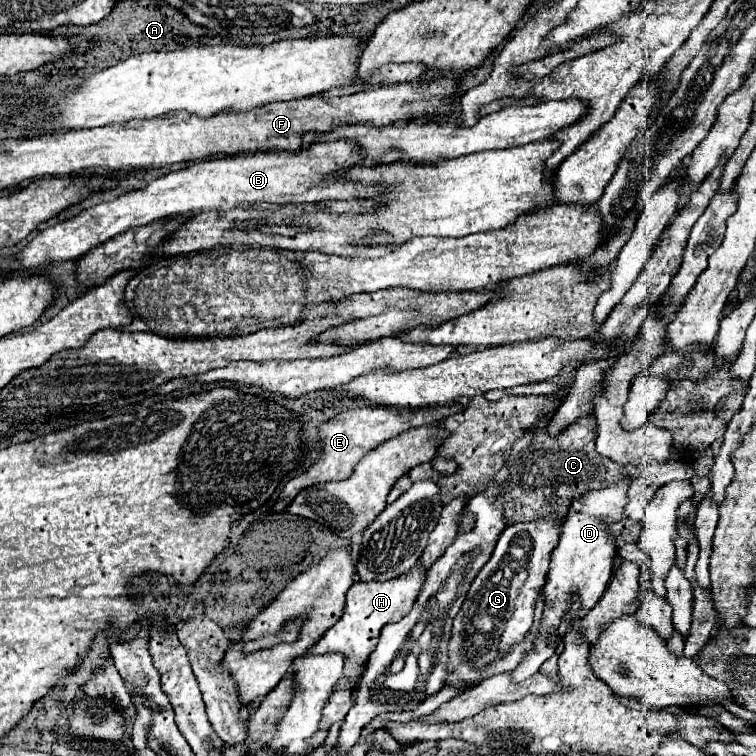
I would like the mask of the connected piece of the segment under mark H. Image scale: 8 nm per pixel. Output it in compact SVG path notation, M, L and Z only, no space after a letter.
M417 561L417 565L411 571L403 573L391 581L357 581L347 591L347 605L345 605L343 617L331 629L327 629L325 635L311 647L311 653L327 653L327 651L343 653L345 665L347 665L347 677L343 677L343 681L339 683L339 689L335 689L335 693L331 695L331 701L327 701L327 705L323 709L323 725L319 725L319 733L311 739L311 745L315 745L315 749L325 741L327 729L335 721L345 719L347 711L355 703L353 701L355 679L365 669L365 661L367 661L369 653L375 649L381 629L387 623L399 621L399 617L403 617L405 613L411 611L415 599L419 597L421 587L425 585L425 579L427 579L427 571L421 569L419 561Z

